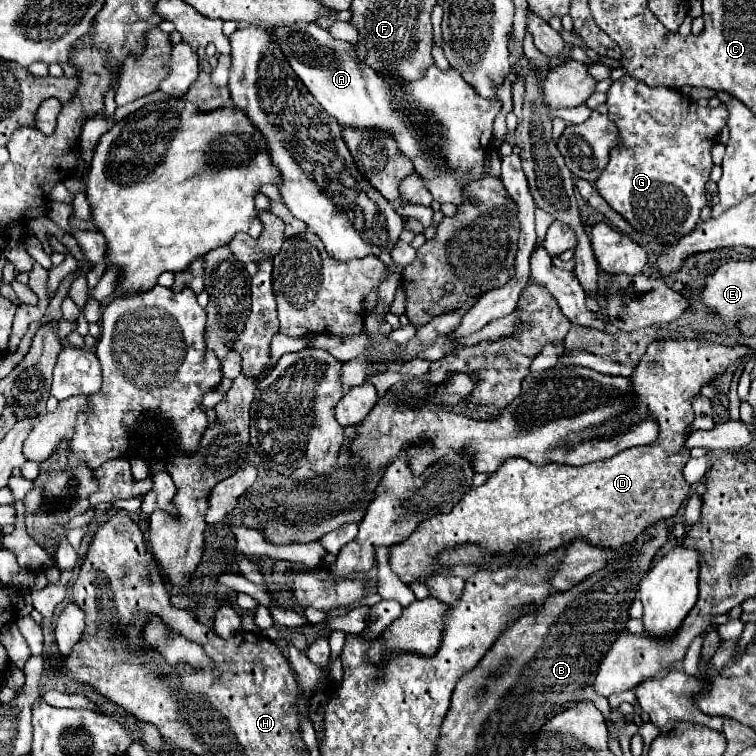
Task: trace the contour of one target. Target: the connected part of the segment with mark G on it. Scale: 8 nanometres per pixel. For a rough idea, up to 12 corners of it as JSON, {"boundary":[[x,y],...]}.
{"boundary":[[625,75],[621,145],[595,181],[643,237],[673,243],[707,205],[727,105]]}

